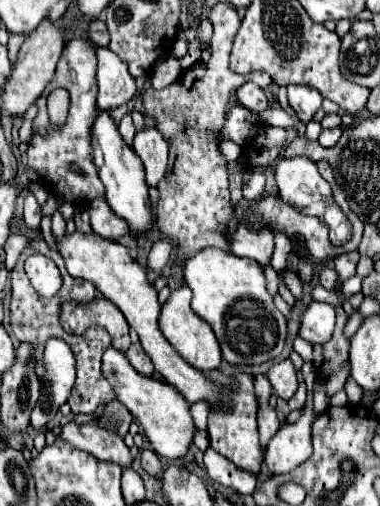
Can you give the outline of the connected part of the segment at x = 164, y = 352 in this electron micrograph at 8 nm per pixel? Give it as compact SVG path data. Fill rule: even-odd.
M75 231L73 235L63 235L63 239L59 239L57 245L59 245L61 257L65 259L69 275L91 281L101 291L101 295L105 295L105 299L113 301L123 311L127 323L137 331L145 353L151 357L155 371L161 373L169 385L173 385L179 393L183 393L183 397L189 403L205 399L213 405L213 401L221 397L221 391L223 391L221 385L209 383L201 371L185 363L177 355L177 351L171 345L167 345L165 337L161 335L157 327L157 317L161 311L161 305L157 301L157 289L147 281L147 269L143 269L135 259L131 259L131 255L121 243L103 239L99 235L81 235Z

